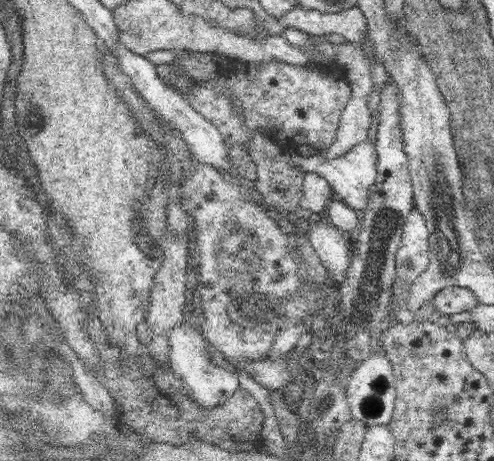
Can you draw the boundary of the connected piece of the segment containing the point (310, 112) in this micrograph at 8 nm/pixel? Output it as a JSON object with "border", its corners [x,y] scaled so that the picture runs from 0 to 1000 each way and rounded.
{"border":[[[470,128],[451,132],[443,139],[439,169],[419,178],[397,178],[389,193],[362,195],[399,243],[433,267],[464,321],[476,312],[498,319],[514,286],[545,291],[577,330],[605,317],[636,317],[660,325],[680,306],[690,247],[711,213],[711,189],[692,156],[668,148],[668,158],[644,158],[623,145],[603,145],[569,130],[543,130],[526,139],[514,137],[522,143],[522,158],[514,167],[518,176],[510,178],[510,167],[502,163],[502,141],[504,137],[476,137]]]}

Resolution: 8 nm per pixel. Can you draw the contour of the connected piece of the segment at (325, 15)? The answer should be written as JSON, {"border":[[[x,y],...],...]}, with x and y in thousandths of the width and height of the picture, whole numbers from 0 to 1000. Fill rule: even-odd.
{"border":[[[603,9],[579,26],[577,48],[583,59],[619,74],[642,80],[684,74],[715,93],[729,91],[745,67],[745,46],[723,9],[678,28],[623,22]]]}

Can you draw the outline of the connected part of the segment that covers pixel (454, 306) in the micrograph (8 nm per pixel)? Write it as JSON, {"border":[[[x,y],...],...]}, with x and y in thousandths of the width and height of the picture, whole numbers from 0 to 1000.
{"border":[[[919,618],[895,625],[874,646],[879,672],[905,685],[957,672],[968,657],[968,649],[955,629],[947,623]]]}

